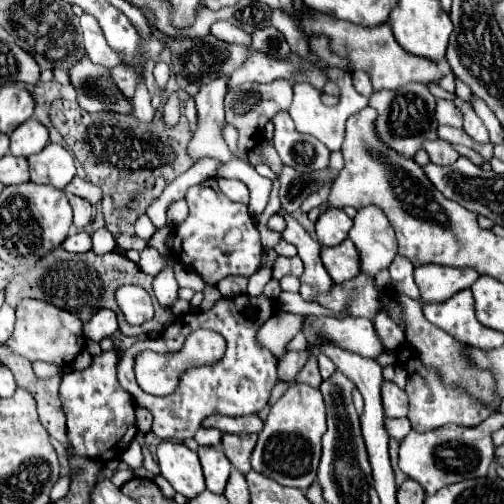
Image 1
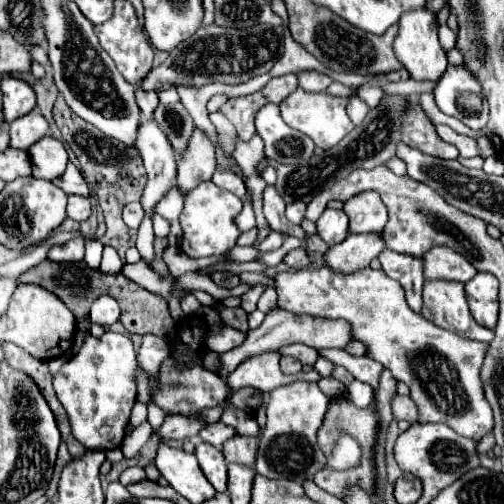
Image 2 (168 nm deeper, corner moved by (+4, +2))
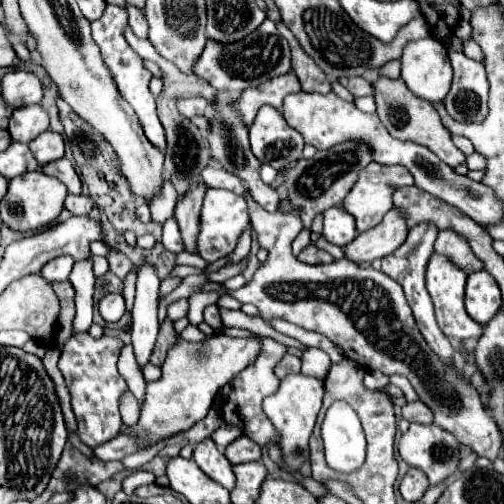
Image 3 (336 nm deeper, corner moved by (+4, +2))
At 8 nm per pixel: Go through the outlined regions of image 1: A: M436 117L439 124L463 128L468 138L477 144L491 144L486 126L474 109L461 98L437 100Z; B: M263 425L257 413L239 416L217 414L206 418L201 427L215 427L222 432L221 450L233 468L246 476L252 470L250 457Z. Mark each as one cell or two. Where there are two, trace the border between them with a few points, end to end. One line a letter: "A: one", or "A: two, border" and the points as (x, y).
A: two, border (453, 101), (452, 103), (460, 111), (463, 127)
B: two, border (222, 432), (239, 433), (256, 434)

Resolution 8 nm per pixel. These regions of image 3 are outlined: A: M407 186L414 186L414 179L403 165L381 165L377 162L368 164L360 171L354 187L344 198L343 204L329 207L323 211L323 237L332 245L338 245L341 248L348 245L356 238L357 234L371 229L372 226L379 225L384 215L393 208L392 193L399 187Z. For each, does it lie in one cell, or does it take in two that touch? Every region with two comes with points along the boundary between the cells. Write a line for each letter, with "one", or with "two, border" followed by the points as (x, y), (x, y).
A: two, border (342, 205), (353, 217), (357, 233)

